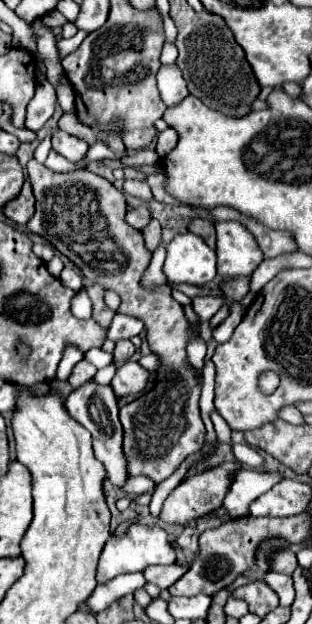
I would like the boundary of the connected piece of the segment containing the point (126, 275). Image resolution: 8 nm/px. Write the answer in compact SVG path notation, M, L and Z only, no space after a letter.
M36 161L28 163L28 177L36 197L36 213L28 221L28 229L48 239L90 283L116 291L122 299L118 313L144 321L148 345L160 359L156 385L136 401L122 407L120 421L124 427L124 455L128 455L130 477L146 475L160 483L206 441L206 427L198 405L202 377L200 371L190 365L186 353L188 343L196 337L192 323L186 319L182 305L172 297L172 287L158 285L146 289L142 285L152 253L146 249L142 233L126 223L126 201L122 191L88 169L54 173Z

